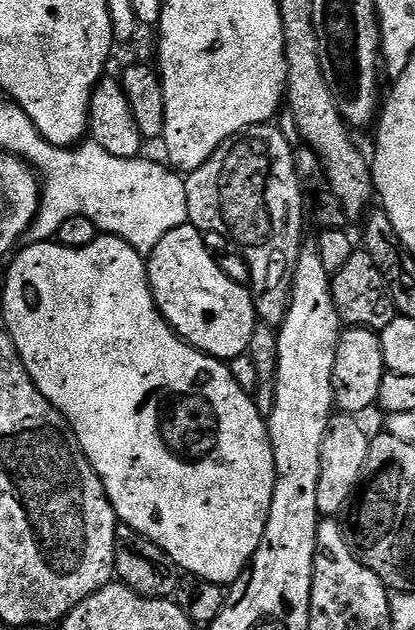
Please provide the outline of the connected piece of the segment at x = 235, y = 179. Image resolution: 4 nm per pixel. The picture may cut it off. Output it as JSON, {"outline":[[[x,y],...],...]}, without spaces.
{"outline":[[[264,124],[251,126],[225,140],[201,164],[201,168],[190,171],[185,178],[187,197],[187,220],[197,229],[215,234],[228,234],[239,245],[247,266],[251,269],[249,289],[255,301],[256,319],[264,326],[282,326],[287,309],[291,307],[291,285],[295,279],[295,269],[299,251],[305,245],[303,239],[303,190],[299,187],[299,174],[295,171],[293,144],[285,140],[278,125]]]}

